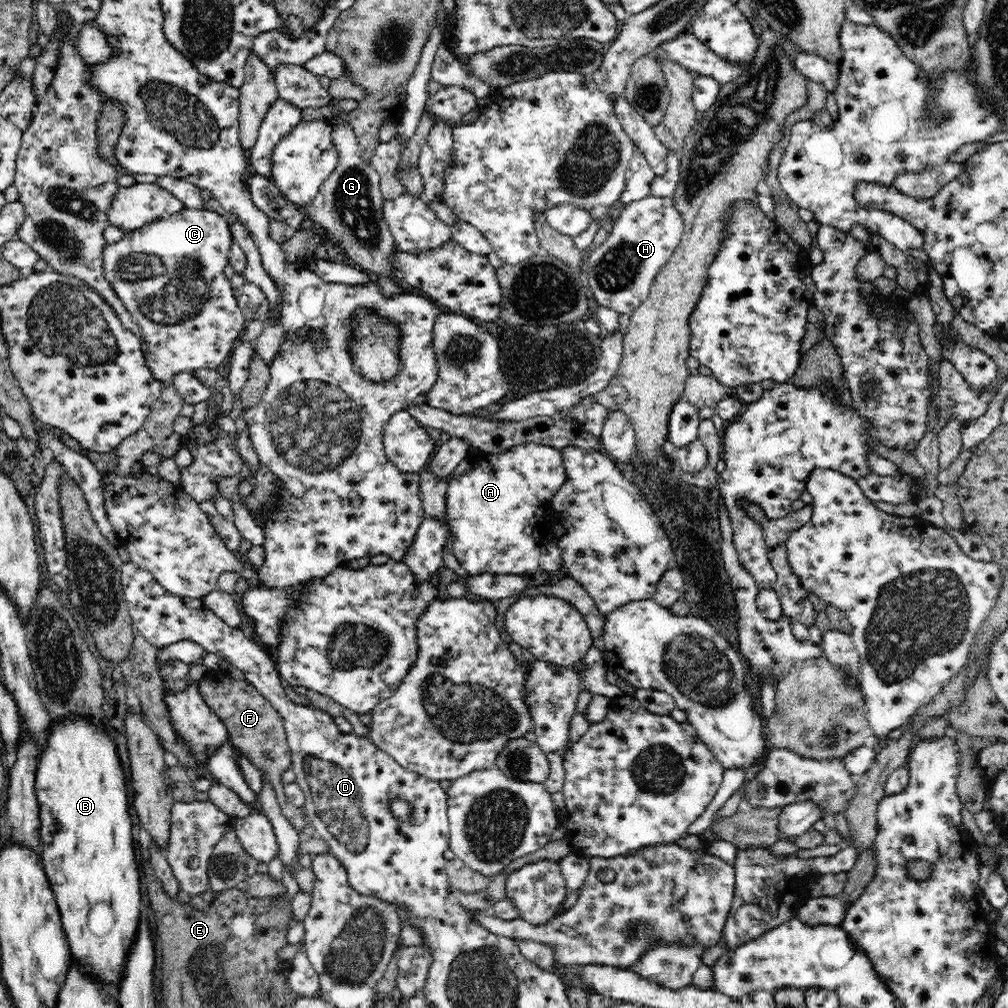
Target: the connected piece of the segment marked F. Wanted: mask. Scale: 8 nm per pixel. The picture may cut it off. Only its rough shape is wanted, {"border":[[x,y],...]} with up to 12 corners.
{"border":[[243,677],[199,681],[229,743],[274,789],[282,815],[305,839],[305,808],[290,804],[283,719]]}

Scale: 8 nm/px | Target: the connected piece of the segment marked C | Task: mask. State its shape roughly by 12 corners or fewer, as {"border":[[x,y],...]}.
{"border":[[225,218],[105,245],[156,381],[221,370],[244,332]]}

